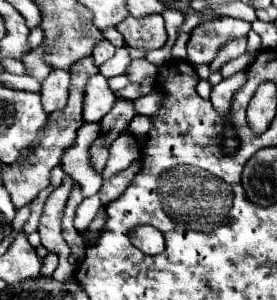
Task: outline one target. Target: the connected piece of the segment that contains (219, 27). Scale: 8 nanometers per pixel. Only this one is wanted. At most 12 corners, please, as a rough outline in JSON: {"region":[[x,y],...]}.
{"region":[[230,17],[198,25],[186,61],[216,59],[226,41],[246,37],[250,23]]}

